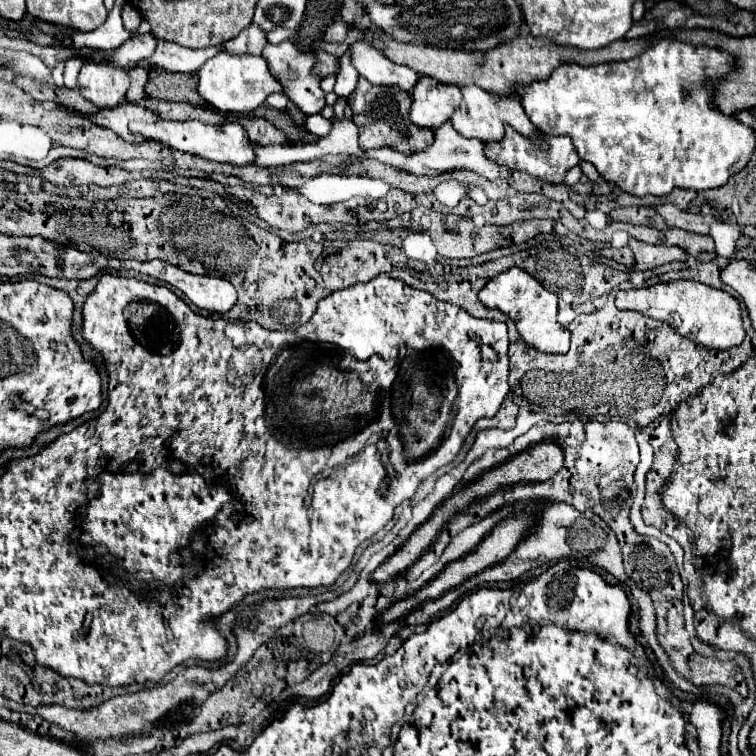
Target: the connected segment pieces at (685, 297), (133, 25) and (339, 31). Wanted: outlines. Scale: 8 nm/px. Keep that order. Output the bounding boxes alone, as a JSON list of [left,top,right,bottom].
[[615,280,745,350],[123,4,141,32],[325,22,349,42]]

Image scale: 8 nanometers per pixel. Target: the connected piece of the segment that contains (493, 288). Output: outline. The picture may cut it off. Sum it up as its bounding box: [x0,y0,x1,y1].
[479,268,571,354]

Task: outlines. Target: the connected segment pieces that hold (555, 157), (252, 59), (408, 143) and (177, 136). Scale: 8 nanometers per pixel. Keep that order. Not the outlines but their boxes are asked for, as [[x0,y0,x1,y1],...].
[[485,126,581,184],[197,52,284,114],[351,78,431,152],[129,120,253,166]]

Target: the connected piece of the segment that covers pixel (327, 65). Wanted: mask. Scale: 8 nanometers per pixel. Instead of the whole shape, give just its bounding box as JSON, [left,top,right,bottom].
[317,52,339,78]

